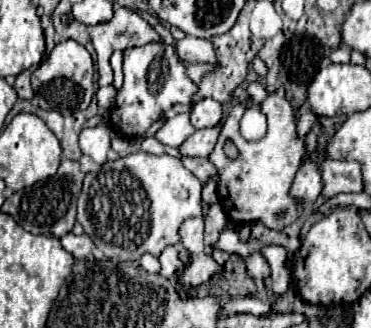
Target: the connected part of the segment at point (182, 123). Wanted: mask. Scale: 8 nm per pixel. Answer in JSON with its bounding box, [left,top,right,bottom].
[155,113,195,147]

